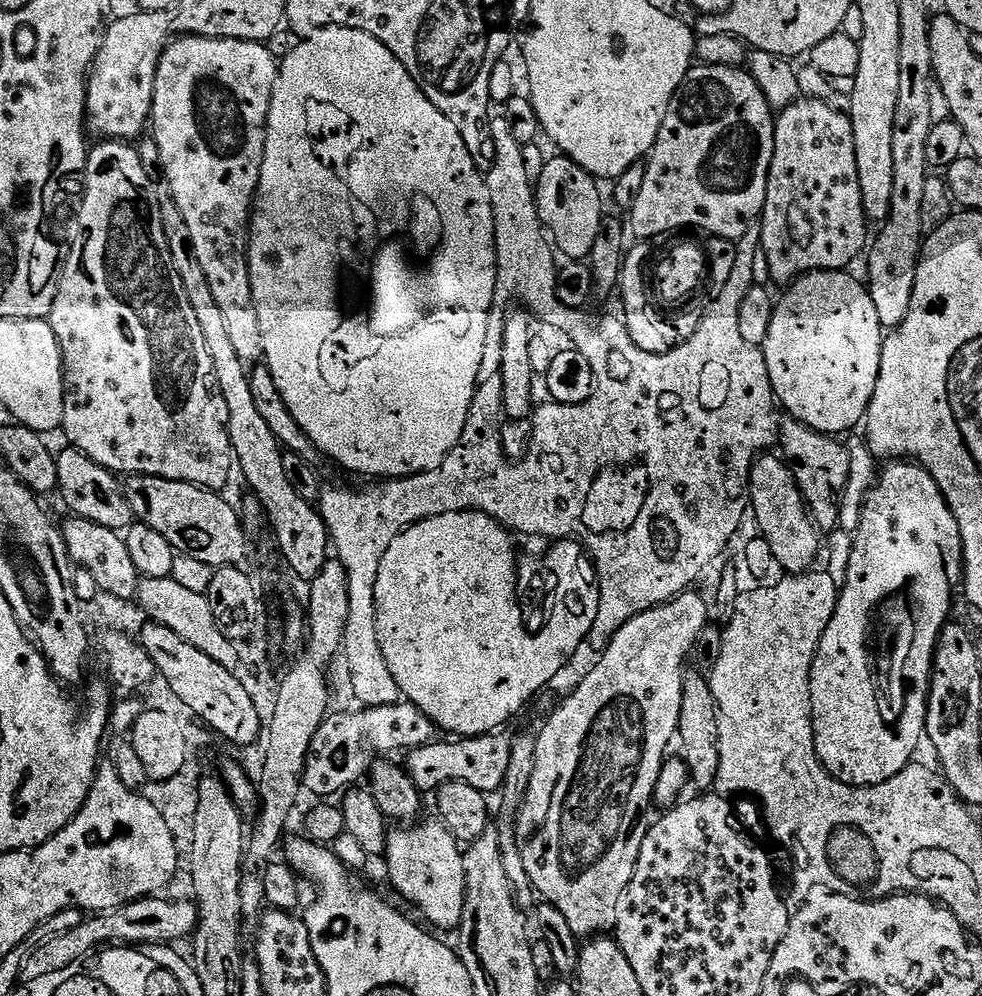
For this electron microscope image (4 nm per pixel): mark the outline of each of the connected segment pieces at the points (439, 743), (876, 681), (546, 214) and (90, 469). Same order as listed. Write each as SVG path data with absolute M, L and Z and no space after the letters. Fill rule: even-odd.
M504 734L440 738L431 744L420 745L407 753L406 774L421 794L435 793L452 781L474 786L474 790L485 794L499 793L504 786L506 769L510 766L513 742L511 735L500 735Z
M907 458L903 460L897 460L895 462L888 462L883 465L882 471L877 475L876 484L870 490L870 494L866 498L864 503L864 509L862 510L862 522L858 526L858 530L852 536L852 553L850 554L849 572L846 574L846 580L843 587L839 589L836 597L836 613L830 618L830 622L826 626L826 630L822 634L820 639L820 645L816 651L816 657L812 663L812 669L810 670L810 706L812 707L812 729L814 730L814 746L816 747L816 753L818 758L822 762L824 769L834 777L838 782L843 784L849 784L855 788L873 788L878 786L882 782L886 782L890 778L895 776L902 771L902 769L910 763L913 763L914 757L912 756L916 752L916 747L919 746L920 740L925 739L926 733L924 727L926 726L926 714L928 713L928 685L932 682L932 657L936 654L936 639L940 636L940 631L943 630L945 624L949 623L950 616L948 611L952 608L952 576L959 577L962 572L962 561L964 558L964 547L962 546L962 538L960 537L960 531L958 530L958 522L954 518L954 514L950 510L950 506L946 502L943 490L938 486L936 479L923 468L922 465L917 464ZM903 588L912 588L912 612L904 612L901 616L871 616L871 612L883 602L887 596L896 596Z
M556 154L536 180L536 206L541 225L549 232L555 247L574 262L587 259L594 248L604 219L602 196L597 179L563 154Z
M71 446L62 449L55 459L58 495L60 494L64 499L64 504L72 511L69 513L73 517L117 530L127 529L133 523L134 515L131 506L128 505L125 489L122 487L117 473L103 468L101 464L91 460L84 452Z

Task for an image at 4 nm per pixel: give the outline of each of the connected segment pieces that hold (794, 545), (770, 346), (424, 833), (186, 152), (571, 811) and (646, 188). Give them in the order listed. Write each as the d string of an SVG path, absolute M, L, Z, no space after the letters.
M764 454L757 459L752 466L752 479L750 481L750 512L754 517L756 515L756 524L760 527L759 535L764 537L766 542L770 544L773 551L775 563L788 574L799 574L809 571L813 567L812 564L816 560L816 555L822 552L822 536L818 531L806 505L804 496L800 493L800 487L797 486L796 480L792 477L787 463L779 455L768 456Z
M841 270L839 272L807 272L795 281L787 289L784 297L779 297L778 303L772 309L772 321L770 322L770 334L762 345L762 351L766 358L766 370L770 374L772 383L772 395L778 401L779 407L784 408L789 417L806 426L810 426L816 432L822 432L825 436L839 437L840 432L848 432L856 423L863 421L868 414L868 403L872 400L875 392L875 384L880 377L880 359L882 358L882 346L884 345L885 333L878 322L878 310L874 310L874 302L870 298L867 287L860 284L851 276L851 271Z
M439 819L423 820L411 826L393 827L387 833L382 860L388 863L389 882L429 920L433 929L456 930L460 927L466 894L462 845Z
M188 34L173 39L161 54L152 95L150 132L156 135L156 152L160 155L172 200L184 219L196 264L216 303L219 327L226 330L236 355L243 362L259 361L264 355L250 286L248 233L256 187L260 185L268 111L277 71L277 57L272 57L271 50L263 43L210 40L206 36Z
M696 590L681 592L666 604L659 604L656 608L638 614L608 643L607 648L599 653L600 661L588 672L588 677L573 690L560 704L560 709L544 724L544 729L536 736L536 761L534 762L534 778L530 778L530 790L526 794L516 822L518 846L522 850L522 863L526 866L526 874L530 878L533 889L544 895L543 899L562 912L567 925L573 930L577 938L592 938L597 934L604 934L607 930L615 929L616 919L620 913L620 904L624 900L626 890L634 878L634 870L638 862L638 854L642 850L642 842L646 838L650 821L654 813L654 797L658 774L662 770L668 747L673 747L678 736L680 726L680 711L682 710L682 686L686 665L684 659L693 655L696 636L700 635L709 621L710 604L696 593Z
M719 62L713 63L713 68L693 67L673 97L656 147L647 157L645 182L630 209L631 235L633 232L637 241L647 242L657 236L688 229L709 232L704 234L724 242L739 242L749 226L759 221L764 210L775 133L774 110L768 105L758 82L754 82L751 71L743 67L724 68Z

